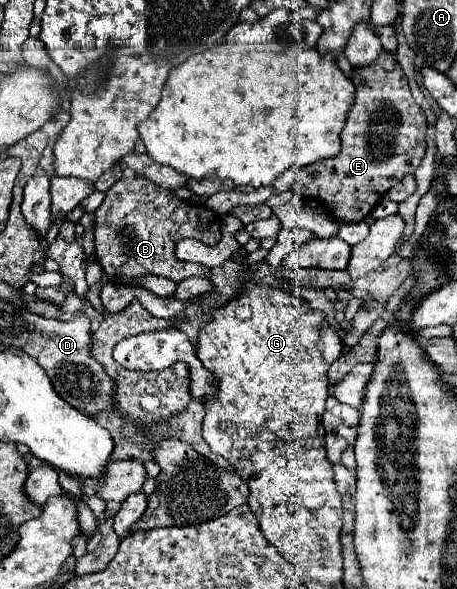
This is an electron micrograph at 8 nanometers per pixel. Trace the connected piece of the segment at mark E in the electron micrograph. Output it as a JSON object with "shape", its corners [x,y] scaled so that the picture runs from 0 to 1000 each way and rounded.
{"shape":[[[842,85],[821,109],[772,119],[777,173],[759,194],[759,211],[746,224],[746,258],[716,278],[681,278],[659,285],[637,323],[667,336],[711,343],[729,353],[746,377],[786,377],[825,350],[825,336],[860,319],[886,295],[904,295],[934,255],[930,221],[934,204],[917,177],[895,156],[891,132],[869,102]]]}

